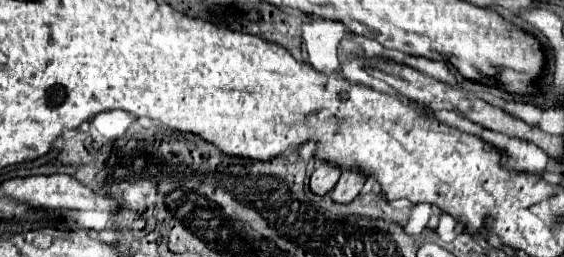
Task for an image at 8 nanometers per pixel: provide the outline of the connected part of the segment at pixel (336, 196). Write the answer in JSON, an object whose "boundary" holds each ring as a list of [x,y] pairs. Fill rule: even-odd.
{"boundary":[[[342,170],[342,176],[332,188],[330,196],[334,202],[352,202],[360,194],[364,182],[366,180],[362,178],[362,174],[354,174],[354,170]]]}

